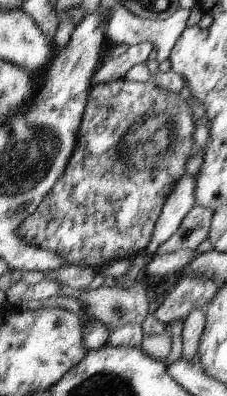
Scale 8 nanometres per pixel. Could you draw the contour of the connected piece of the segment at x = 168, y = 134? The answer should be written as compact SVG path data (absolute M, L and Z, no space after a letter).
M127 79L117 80L116 82L109 82L109 84L99 84L94 86L91 92L91 102L89 102L89 110L85 114L85 124L81 126L81 142L79 142L79 150L77 154L73 154L73 160L69 164L69 172L65 174L65 178L53 188L52 193L45 198L41 204L40 210L36 214L27 218L20 227L21 238L27 243L31 244L37 249L44 249L45 251L57 252L60 256L65 256L65 262L71 265L78 265L81 267L94 267L99 270L105 268L107 264L111 264L119 258L132 258L138 256L141 252L147 252L149 249L149 242L155 230L155 224L169 194L173 184L183 176L189 174L185 164L187 158L191 156L191 150L195 148L193 144L193 134L197 128L197 121L199 120L200 109L199 106L191 100L185 92L171 92L171 90L163 90L157 84L150 82L138 82Z

